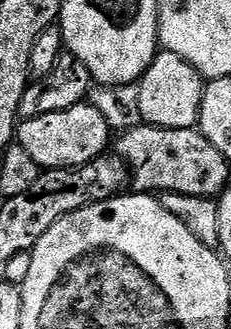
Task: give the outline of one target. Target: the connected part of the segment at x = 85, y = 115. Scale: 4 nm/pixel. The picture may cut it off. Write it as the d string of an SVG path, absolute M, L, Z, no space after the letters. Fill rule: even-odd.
M84 101L61 113L45 113L45 117L24 119L17 128L17 146L29 153L32 164L39 169L80 167L92 163L108 150L113 132L90 102Z

